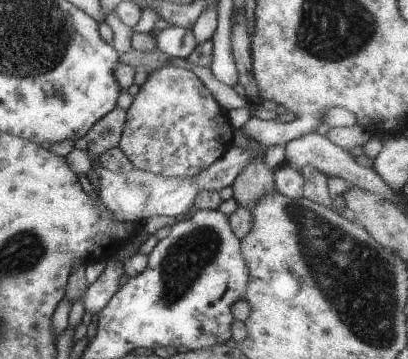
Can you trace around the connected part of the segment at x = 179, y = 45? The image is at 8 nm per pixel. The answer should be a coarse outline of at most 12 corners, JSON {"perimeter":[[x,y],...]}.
{"perimeter":[[167,27],[157,49],[187,59],[197,47],[192,29]]}

